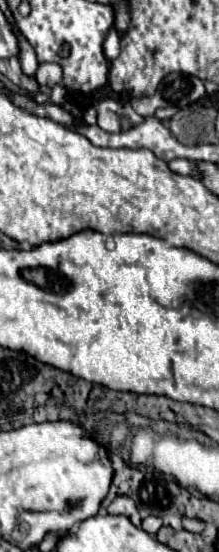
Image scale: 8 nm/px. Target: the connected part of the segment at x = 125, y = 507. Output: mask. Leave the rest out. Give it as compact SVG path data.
M127 495L117 497L117 499L107 507L107 511L109 511L111 515L125 515L125 517L129 517L131 523L137 525L137 527L141 525L141 517L139 517L137 505L135 505L135 501L131 501L131 497L127 497Z

